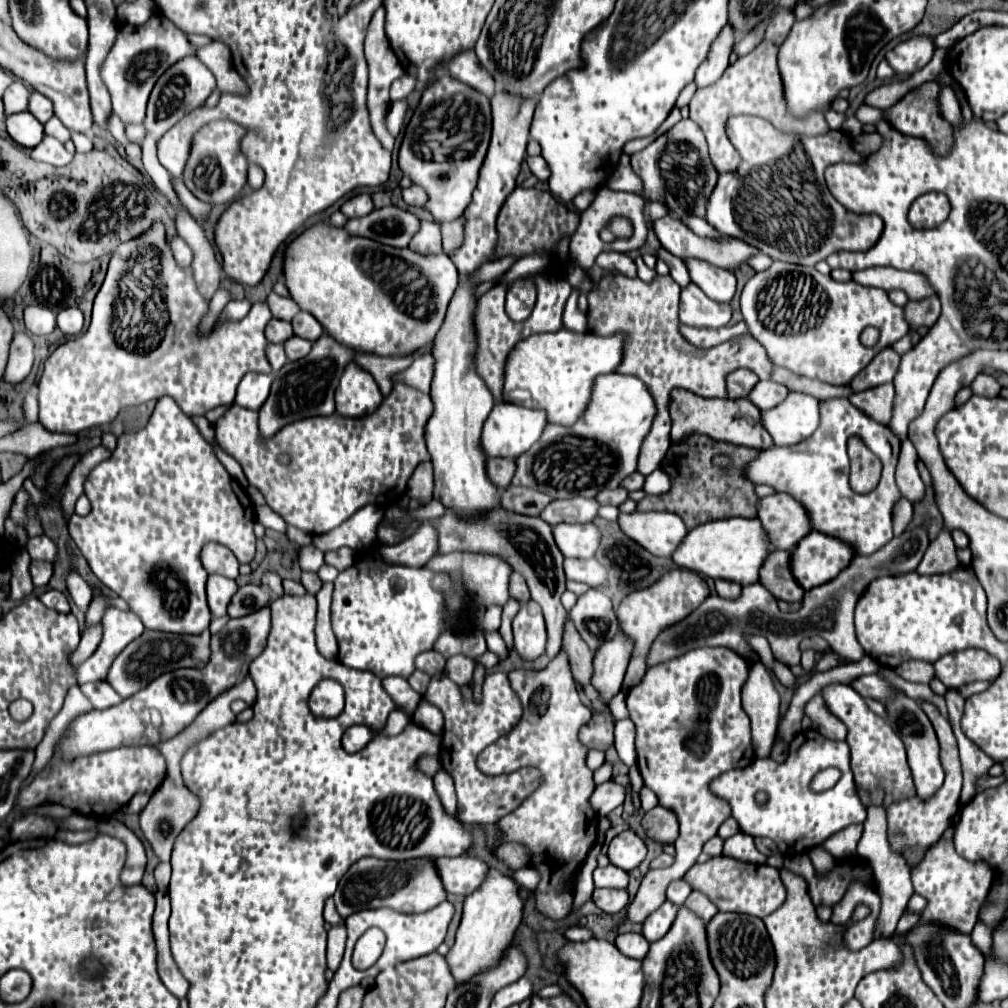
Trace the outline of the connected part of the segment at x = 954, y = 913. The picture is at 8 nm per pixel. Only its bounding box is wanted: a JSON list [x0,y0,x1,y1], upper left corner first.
[912,840,992,934]

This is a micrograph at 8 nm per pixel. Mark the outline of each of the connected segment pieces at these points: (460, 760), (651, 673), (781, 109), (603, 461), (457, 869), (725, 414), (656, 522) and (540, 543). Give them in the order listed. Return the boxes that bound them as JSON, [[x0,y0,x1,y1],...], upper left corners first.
[[424,670,542,824],[626,648,754,922],[690,40,830,174],[512,372,654,498],[434,856,488,895],[670,390,772,448],[618,512,686,556],[430,508,568,658]]

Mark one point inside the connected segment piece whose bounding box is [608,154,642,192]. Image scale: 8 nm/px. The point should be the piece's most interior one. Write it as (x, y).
(624, 178)

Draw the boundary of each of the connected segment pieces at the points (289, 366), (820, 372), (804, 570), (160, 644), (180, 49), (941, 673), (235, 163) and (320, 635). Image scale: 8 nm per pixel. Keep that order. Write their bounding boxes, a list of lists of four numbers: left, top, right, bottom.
[[258,334,356,436],[740,262,908,386],[792,530,854,590],[108,630,210,698],[102,16,196,124],[934,650,1000,688],[182,120,248,204],[316,582,338,658]]

